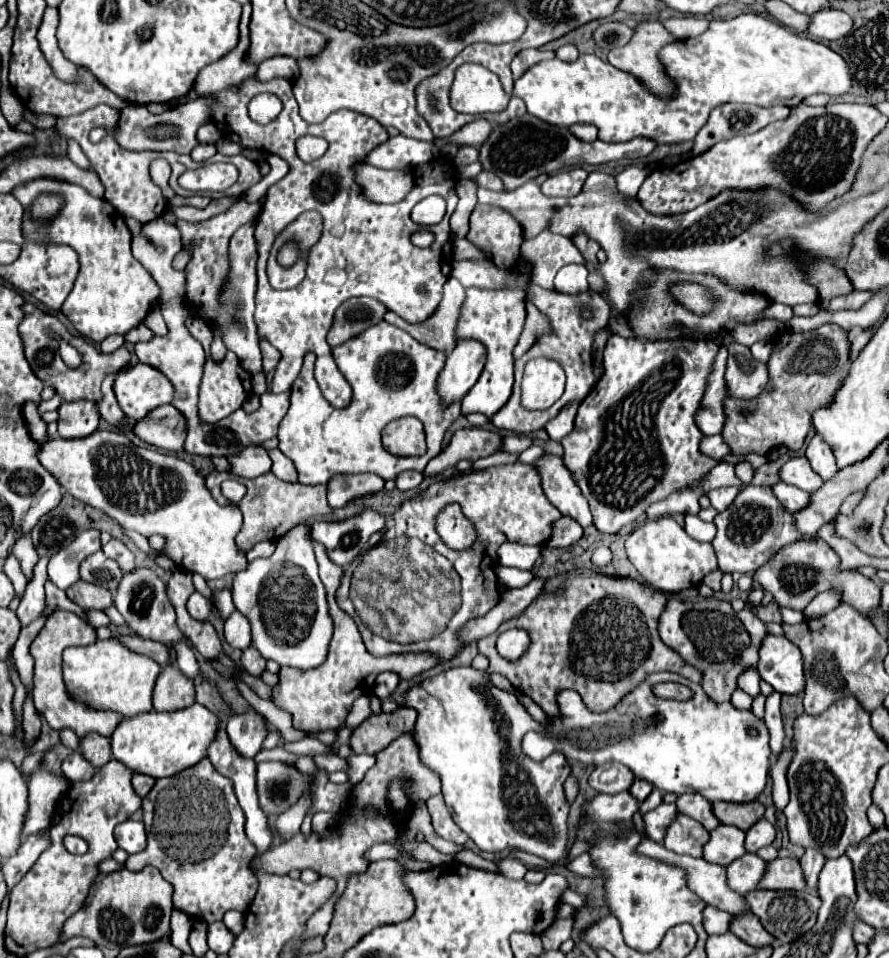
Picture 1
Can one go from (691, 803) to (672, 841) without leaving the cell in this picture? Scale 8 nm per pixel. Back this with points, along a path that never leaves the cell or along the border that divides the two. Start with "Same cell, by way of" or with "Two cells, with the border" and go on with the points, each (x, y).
Two cells, with the border (678, 813), (685, 814), (686, 816), (690, 816), (690, 818), (697, 820), (699, 823), (702, 823), (702, 826), (706, 828), (706, 830), (709, 831)

